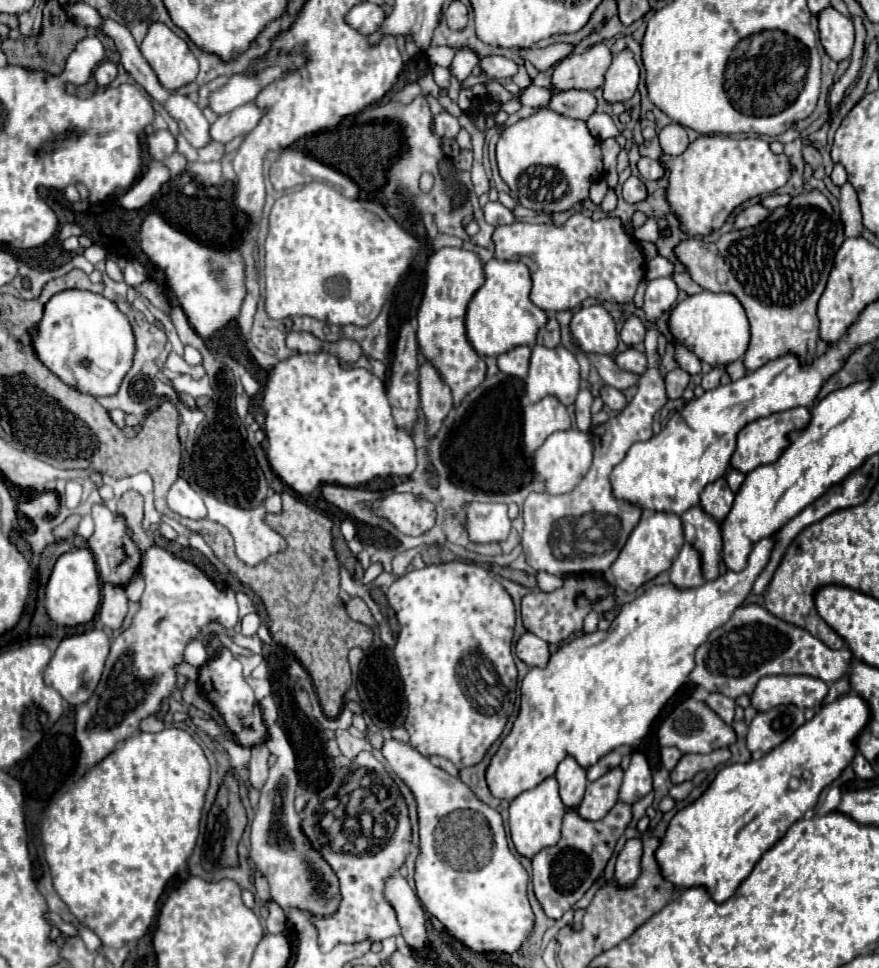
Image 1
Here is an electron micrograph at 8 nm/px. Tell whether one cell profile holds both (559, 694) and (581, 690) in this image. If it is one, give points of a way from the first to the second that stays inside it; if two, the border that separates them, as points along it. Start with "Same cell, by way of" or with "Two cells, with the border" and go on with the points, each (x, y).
Same cell, by way of (570, 690)

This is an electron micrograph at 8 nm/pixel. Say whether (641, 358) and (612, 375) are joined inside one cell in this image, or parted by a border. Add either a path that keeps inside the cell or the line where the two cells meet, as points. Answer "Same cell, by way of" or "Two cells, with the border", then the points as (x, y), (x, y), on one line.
Two cells, with the border (614, 356), (614, 360), (617, 362), (617, 365), (621, 369), (623, 369), (623, 371), (630, 371), (631, 373), (641, 374)

